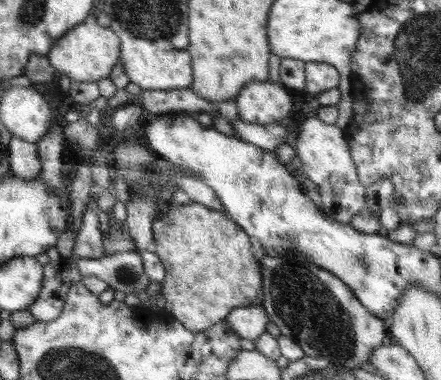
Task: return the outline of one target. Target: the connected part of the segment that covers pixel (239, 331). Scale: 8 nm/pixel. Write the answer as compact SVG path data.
M260 304L236 307L228 313L224 321L228 323L234 334L255 341L260 335L267 332L266 326L269 318L264 307Z

